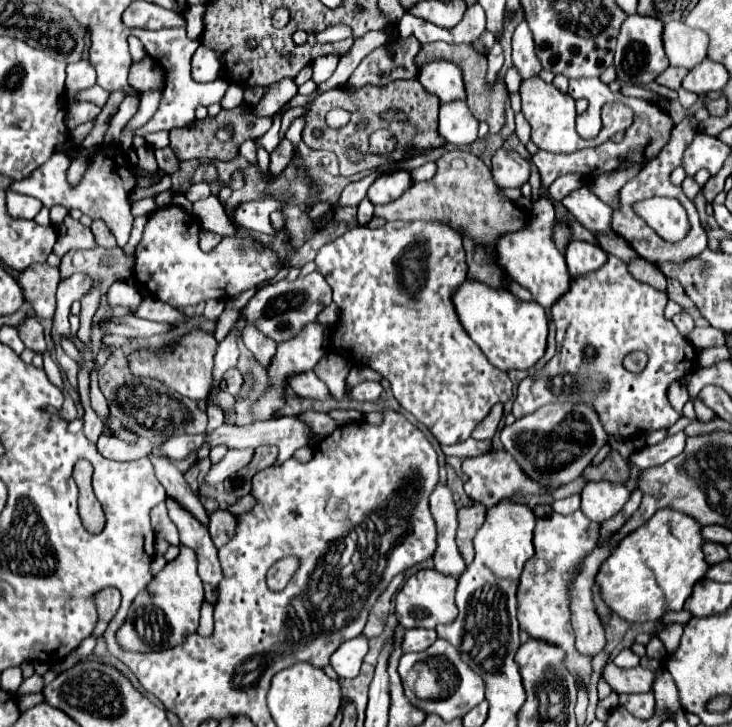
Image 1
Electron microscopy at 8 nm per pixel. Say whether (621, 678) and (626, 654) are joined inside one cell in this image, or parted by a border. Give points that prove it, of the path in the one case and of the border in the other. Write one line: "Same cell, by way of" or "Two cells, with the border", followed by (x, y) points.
Two cells, with the border (613, 662), (615, 663), (615, 665), (617, 665), (617, 667), (623, 669), (630, 669), (639, 665)

